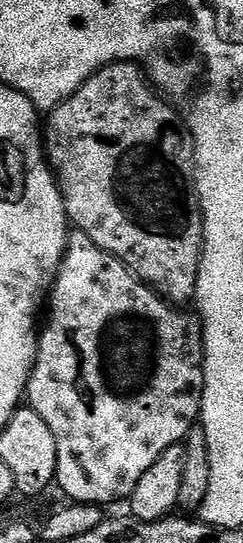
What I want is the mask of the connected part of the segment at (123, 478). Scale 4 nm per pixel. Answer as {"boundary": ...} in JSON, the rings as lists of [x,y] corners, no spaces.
{"boundary":[[[79,231],[69,232],[68,247],[60,264],[60,272],[50,290],[50,300],[46,305],[48,322],[43,322],[42,332],[36,346],[36,366],[28,380],[26,401],[38,415],[46,427],[50,427],[54,435],[54,443],[58,445],[58,465],[56,467],[55,484],[65,493],[69,502],[78,505],[99,505],[109,507],[115,501],[127,502],[132,496],[134,487],[138,487],[138,479],[150,471],[150,467],[170,447],[181,444],[188,433],[197,424],[200,415],[200,400],[204,394],[204,330],[197,318],[192,317],[183,308],[177,307],[171,301],[164,300],[155,293],[149,285],[144,284],[139,277],[114,255],[98,248],[90,239],[90,235]]]}

